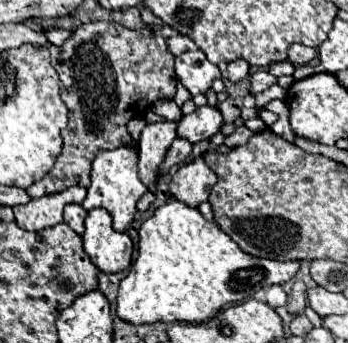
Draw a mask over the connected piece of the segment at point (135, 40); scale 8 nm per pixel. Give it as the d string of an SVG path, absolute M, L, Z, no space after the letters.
M91 21L81 25L71 39L67 39L61 47L49 45L51 65L55 67L61 81L61 99L69 107L69 125L61 131L63 135L63 151L57 157L55 167L45 175L45 179L27 187L31 197L43 197L51 193L65 191L71 185L89 187L89 171L91 163L99 151L109 151L117 147L137 147L127 131L127 123L133 117L143 117L149 107L159 99L173 99L177 77L173 71L173 55L167 51L165 37L157 27L143 29L125 29L113 21Z

